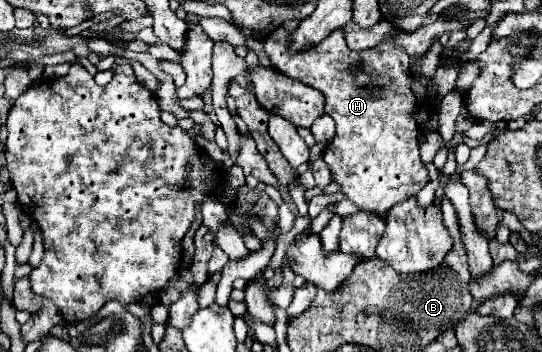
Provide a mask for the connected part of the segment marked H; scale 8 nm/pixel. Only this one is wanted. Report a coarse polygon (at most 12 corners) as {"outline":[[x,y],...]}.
{"outline":[[344,29],[272,65],[328,95],[332,181],[384,213],[430,179],[408,55]]}

